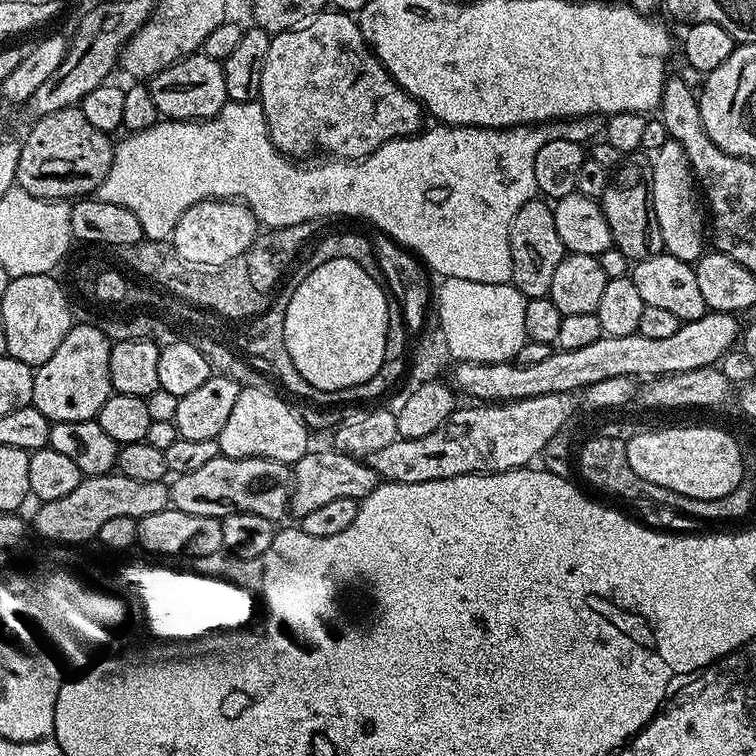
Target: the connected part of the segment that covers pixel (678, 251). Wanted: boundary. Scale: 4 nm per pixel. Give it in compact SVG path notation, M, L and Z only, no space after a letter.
M669 138L653 155L650 168L650 210L659 227L661 245L667 255L694 264L703 256L706 245L706 220L696 202L698 190L685 150Z

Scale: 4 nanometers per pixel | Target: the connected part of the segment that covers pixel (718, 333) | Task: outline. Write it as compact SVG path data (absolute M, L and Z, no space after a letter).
M705 312L702 318L681 323L680 329L667 338L641 336L600 336L598 342L579 350L565 352L553 350L550 358L533 364L465 364L455 365L450 377L457 393L465 392L476 402L507 402L525 400L542 394L559 392L579 393L594 382L606 378L655 378L672 376L676 372L689 372L719 365L725 354L732 351L742 332L742 324L731 312Z

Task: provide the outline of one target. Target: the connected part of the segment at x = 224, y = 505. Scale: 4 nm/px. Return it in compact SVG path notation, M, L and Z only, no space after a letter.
M220 455L190 474L175 477L168 484L171 507L183 510L185 514L221 517L235 512L249 512L280 522L288 512L291 497L291 467L270 458L230 458Z

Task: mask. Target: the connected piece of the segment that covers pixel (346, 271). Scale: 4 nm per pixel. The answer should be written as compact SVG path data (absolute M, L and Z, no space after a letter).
M334 258L330 262L322 262L317 268L308 268L305 273L297 282L292 296L287 297L288 305L284 319L286 350L292 359L295 375L303 383L318 390L354 390L362 382L374 378L384 361L390 315L389 293L373 273L362 270L362 266L358 266L358 262L350 258Z

